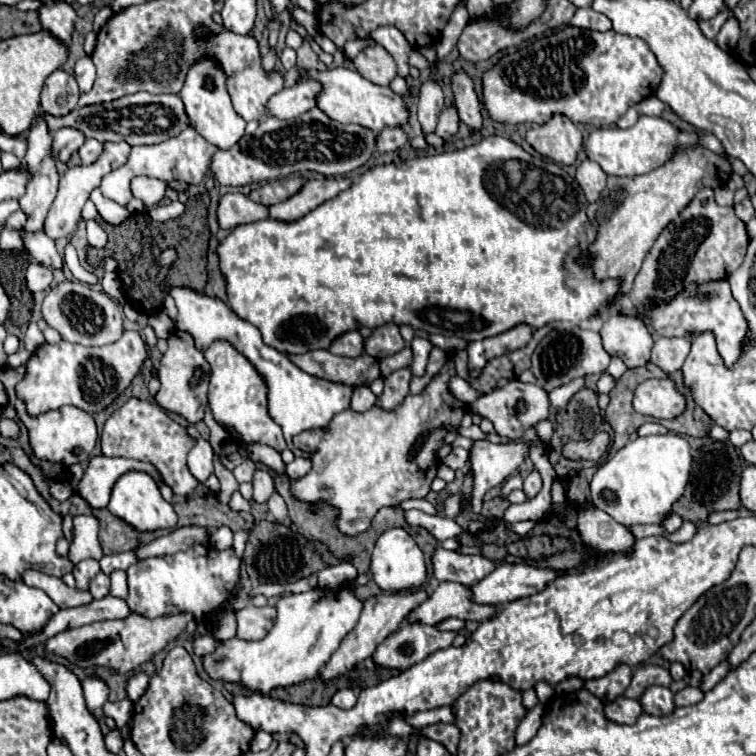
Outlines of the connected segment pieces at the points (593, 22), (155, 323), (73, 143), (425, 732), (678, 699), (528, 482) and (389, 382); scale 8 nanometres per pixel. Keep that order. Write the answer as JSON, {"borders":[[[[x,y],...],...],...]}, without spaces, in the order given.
{"borders":[[[[579,8],[569,24],[579,28],[589,28],[589,30],[599,30],[599,32],[611,30],[611,20],[591,8]]],[[[159,312],[159,314],[153,314],[151,320],[149,320],[151,328],[155,330],[155,336],[157,338],[169,338],[169,332],[173,330],[173,320],[165,314],[165,312]]],[[[59,128],[53,136],[53,156],[67,162],[71,158],[71,152],[77,152],[79,146],[85,142],[85,134],[77,128]]],[[[431,724],[431,726],[425,726],[419,730],[423,738],[429,738],[429,740],[435,740],[439,744],[443,744],[451,754],[457,752],[457,740],[459,740],[459,732],[457,732],[457,726],[455,724]]],[[[687,686],[675,694],[675,706],[691,706],[691,704],[697,704],[701,698],[703,698],[703,692],[699,688]]],[[[533,470],[527,478],[525,478],[525,486],[523,486],[527,498],[533,498],[539,490],[541,490],[541,474],[537,470]]],[[[401,368],[401,370],[395,370],[393,374],[389,374],[385,378],[383,394],[379,396],[379,406],[385,408],[385,410],[397,408],[397,404],[401,404],[401,400],[409,394],[411,376],[413,374],[411,374],[409,368]]]]}

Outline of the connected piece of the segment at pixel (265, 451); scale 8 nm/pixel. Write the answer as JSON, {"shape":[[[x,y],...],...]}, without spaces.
{"shape":[[[247,444],[245,448],[247,448],[247,454],[249,454],[251,460],[261,462],[263,466],[269,466],[275,472],[283,472],[285,470],[285,464],[283,464],[281,454],[277,450],[269,448],[265,444]]]}

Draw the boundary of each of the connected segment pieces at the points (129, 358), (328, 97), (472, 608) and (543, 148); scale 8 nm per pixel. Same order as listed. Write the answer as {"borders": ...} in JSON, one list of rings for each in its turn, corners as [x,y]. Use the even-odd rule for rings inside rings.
{"borders":[[[[125,330],[117,342],[105,346],[81,346],[65,340],[59,344],[43,344],[27,362],[27,374],[17,384],[17,394],[25,400],[31,416],[61,408],[65,404],[95,414],[109,406],[131,384],[145,358],[145,342],[135,330]]],[[[331,68],[325,72],[305,72],[303,70],[301,80],[307,80],[307,78],[319,80],[323,84],[323,92],[321,92],[321,96],[317,96],[317,106],[329,118],[333,118],[341,124],[353,122],[353,124],[359,124],[373,132],[381,132],[387,126],[405,128],[405,124],[409,122],[409,108],[407,108],[403,96],[395,94],[391,88],[375,86],[373,82],[369,82],[355,70],[347,70],[347,68]]],[[[441,582],[435,592],[419,604],[415,610],[407,614],[407,622],[419,622],[435,626],[447,618],[461,618],[461,620],[487,620],[493,616],[495,606],[481,606],[469,600],[469,588],[457,582]]],[[[555,114],[543,126],[531,126],[527,130],[527,142],[545,158],[559,164],[573,164],[581,150],[583,136],[579,126],[567,116]]]]}

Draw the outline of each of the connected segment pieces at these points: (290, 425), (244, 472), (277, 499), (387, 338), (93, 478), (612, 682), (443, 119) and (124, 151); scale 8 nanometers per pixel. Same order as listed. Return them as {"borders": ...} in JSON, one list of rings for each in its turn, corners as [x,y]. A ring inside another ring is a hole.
{"borders":[[[[163,286],[163,290],[169,292],[177,304],[177,310],[179,310],[175,320],[177,328],[183,332],[189,332],[195,338],[197,348],[205,350],[215,340],[229,340],[241,354],[245,354],[253,362],[253,366],[261,372],[261,376],[265,376],[265,382],[269,388],[269,414],[283,428],[285,440],[295,456],[305,458],[307,454],[295,448],[295,444],[291,444],[293,436],[305,430],[325,430],[333,420],[333,416],[349,408],[351,392],[353,392],[351,386],[327,382],[301,372],[301,368],[297,368],[291,360],[287,360],[285,354],[277,352],[275,348],[269,348],[261,340],[261,332],[247,320],[241,320],[223,300],[207,296],[203,292],[195,292],[189,286],[175,286],[175,288]]],[[[239,464],[239,466],[233,470],[233,474],[235,474],[237,482],[251,482],[255,468],[257,468],[255,464]]],[[[275,492],[271,498],[269,498],[269,510],[271,514],[275,516],[275,520],[281,520],[285,524],[291,524],[289,516],[287,516],[287,506],[285,506],[285,500]]],[[[389,322],[383,326],[377,326],[373,334],[365,340],[365,352],[377,360],[383,360],[387,356],[393,356],[405,348],[405,340],[399,334],[399,326]]],[[[99,454],[91,458],[77,492],[93,506],[93,508],[105,508],[109,504],[109,494],[113,484],[119,476],[131,470],[143,470],[147,472],[155,482],[161,482],[161,476],[157,468],[149,462],[139,462],[133,458],[111,458],[105,454]]],[[[619,664],[613,672],[597,680],[585,680],[585,688],[593,692],[593,696],[601,700],[613,700],[613,696],[621,696],[629,686],[633,670],[627,664]]],[[[445,108],[437,120],[437,130],[435,134],[439,134],[443,140],[449,140],[451,136],[457,134],[459,128],[459,116],[455,108]]],[[[121,140],[121,142],[105,142],[103,144],[103,154],[89,166],[71,166],[63,176],[61,176],[61,182],[59,182],[59,192],[47,212],[47,220],[45,220],[45,234],[51,236],[51,238],[63,238],[63,236],[69,236],[75,228],[77,228],[77,222],[81,220],[81,208],[83,204],[87,202],[89,198],[89,192],[93,188],[99,186],[101,178],[111,172],[115,166],[121,166],[125,164],[127,156],[129,156],[129,150],[131,146]]]]}

